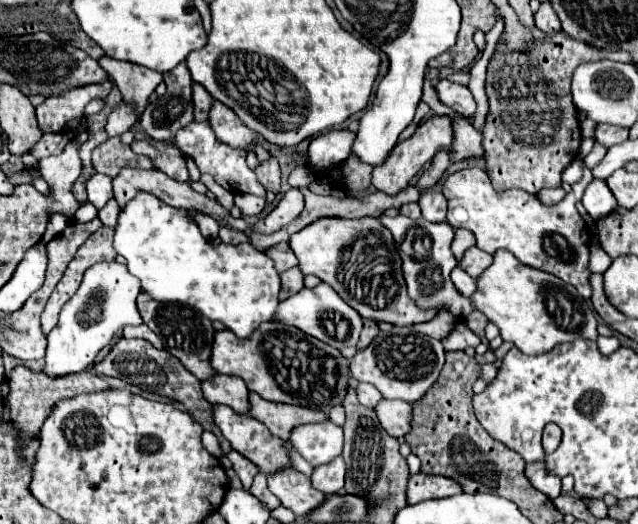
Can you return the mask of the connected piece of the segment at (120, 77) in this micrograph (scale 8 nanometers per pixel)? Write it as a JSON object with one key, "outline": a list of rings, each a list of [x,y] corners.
{"outline":[[[102,57],[102,61],[98,63],[112,75],[122,97],[128,103],[136,103],[140,111],[146,107],[150,93],[162,83],[162,73],[150,71],[146,67],[138,67],[134,63],[114,61],[110,57]]]}

